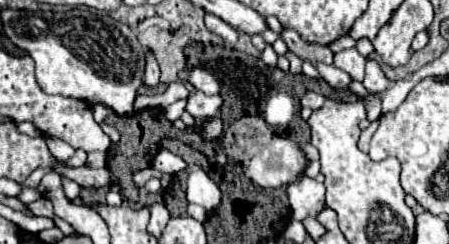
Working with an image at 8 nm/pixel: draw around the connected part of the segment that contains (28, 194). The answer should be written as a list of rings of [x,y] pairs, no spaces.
[[[22,187],[22,189],[20,189],[20,193],[16,195],[16,199],[18,199],[18,201],[22,201],[24,205],[30,205],[32,201],[38,201],[40,197],[42,197],[42,195],[40,195],[36,189],[30,189],[30,187]]]

